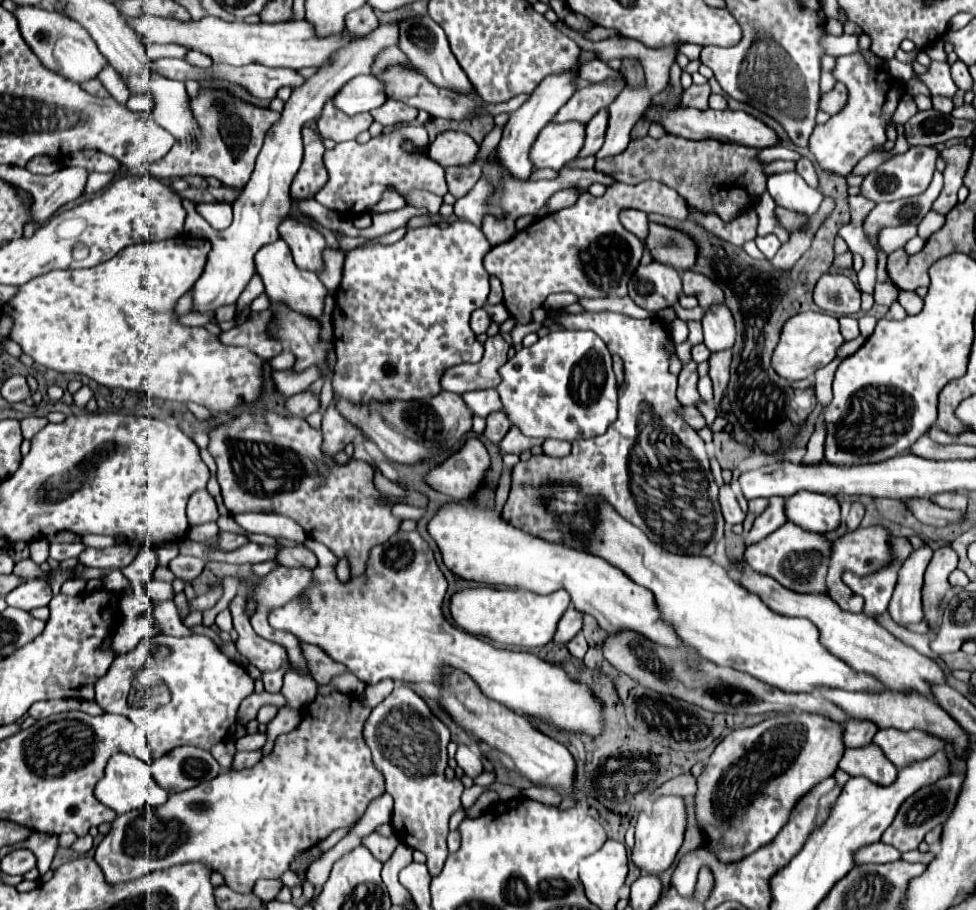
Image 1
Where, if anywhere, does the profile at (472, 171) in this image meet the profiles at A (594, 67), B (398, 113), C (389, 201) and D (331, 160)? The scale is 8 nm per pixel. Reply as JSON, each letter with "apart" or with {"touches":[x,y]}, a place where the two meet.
{"A":"apart","B":"apart","C":"apart","D":{"touches":[445,179]}}

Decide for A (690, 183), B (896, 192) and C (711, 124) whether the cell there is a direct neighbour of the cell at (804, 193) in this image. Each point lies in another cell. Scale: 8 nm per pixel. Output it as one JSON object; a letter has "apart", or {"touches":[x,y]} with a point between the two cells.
{"A":{"touches":[766,181]},"B":"apart","C":"apart"}

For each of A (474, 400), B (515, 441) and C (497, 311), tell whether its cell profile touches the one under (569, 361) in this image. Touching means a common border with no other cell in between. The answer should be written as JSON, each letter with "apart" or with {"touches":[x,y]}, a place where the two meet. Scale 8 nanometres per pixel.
{"A":{"touches":[499,397]},"B":{"touches":[525,434]},"C":"apart"}

